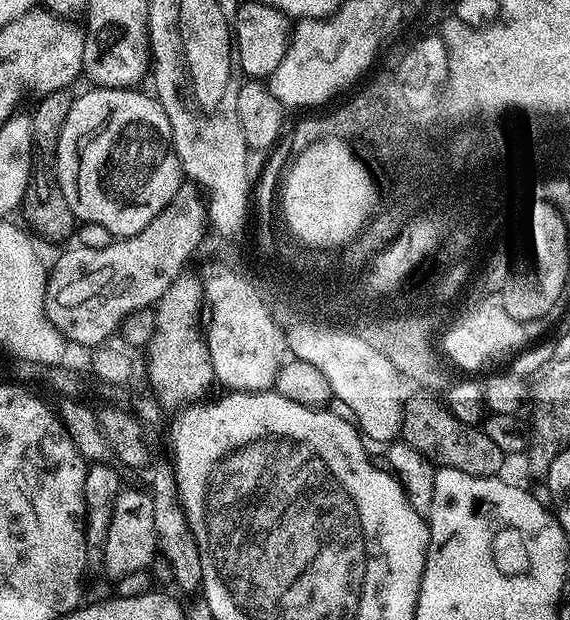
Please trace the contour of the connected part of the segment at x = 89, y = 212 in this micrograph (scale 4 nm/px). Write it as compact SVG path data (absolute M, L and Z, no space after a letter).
M120 90L117 91L114 97L116 103L115 117L112 117L111 122L106 122L104 126L90 138L90 142L81 150L83 155L84 166L80 170L80 182L82 190L75 196L74 211L77 221L85 224L97 224L98 226L106 226L106 230L110 230L110 234L114 238L123 238L133 236L144 229L155 216L164 209L169 202L174 198L174 194L179 190L182 183L182 169L180 160L176 157L176 151L172 145L172 131L170 130L170 118L166 118L166 110L161 106L160 101L155 95L144 92L136 92L140 90Z

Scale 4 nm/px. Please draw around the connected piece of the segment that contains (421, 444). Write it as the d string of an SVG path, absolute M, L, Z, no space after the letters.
M417 394L404 402L401 422L403 443L414 446L418 454L441 468L462 470L464 476L496 476L506 460L506 454L479 427L462 422L449 410L443 399L435 400L430 394Z

